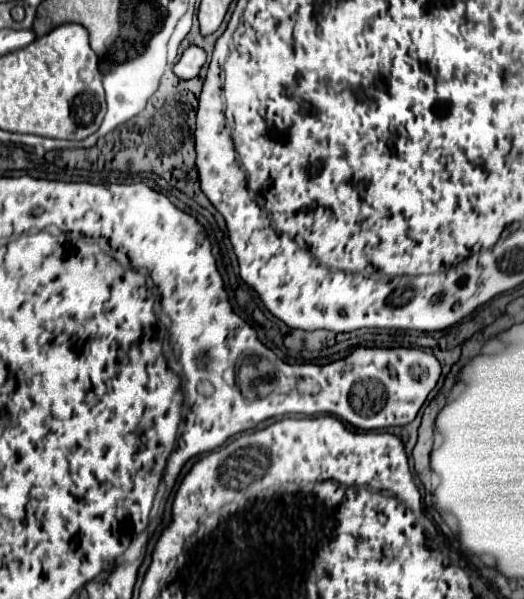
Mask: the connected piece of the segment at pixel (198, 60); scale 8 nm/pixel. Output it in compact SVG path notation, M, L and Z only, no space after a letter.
M189 46L185 52L183 52L183 56L181 56L181 60L175 64L175 74L179 76L179 78L185 78L185 80L189 80L189 78L195 78L197 74L199 74L199 70L201 70L201 66L205 64L205 60L207 60L207 52L203 50L203 48L199 48L199 46Z

